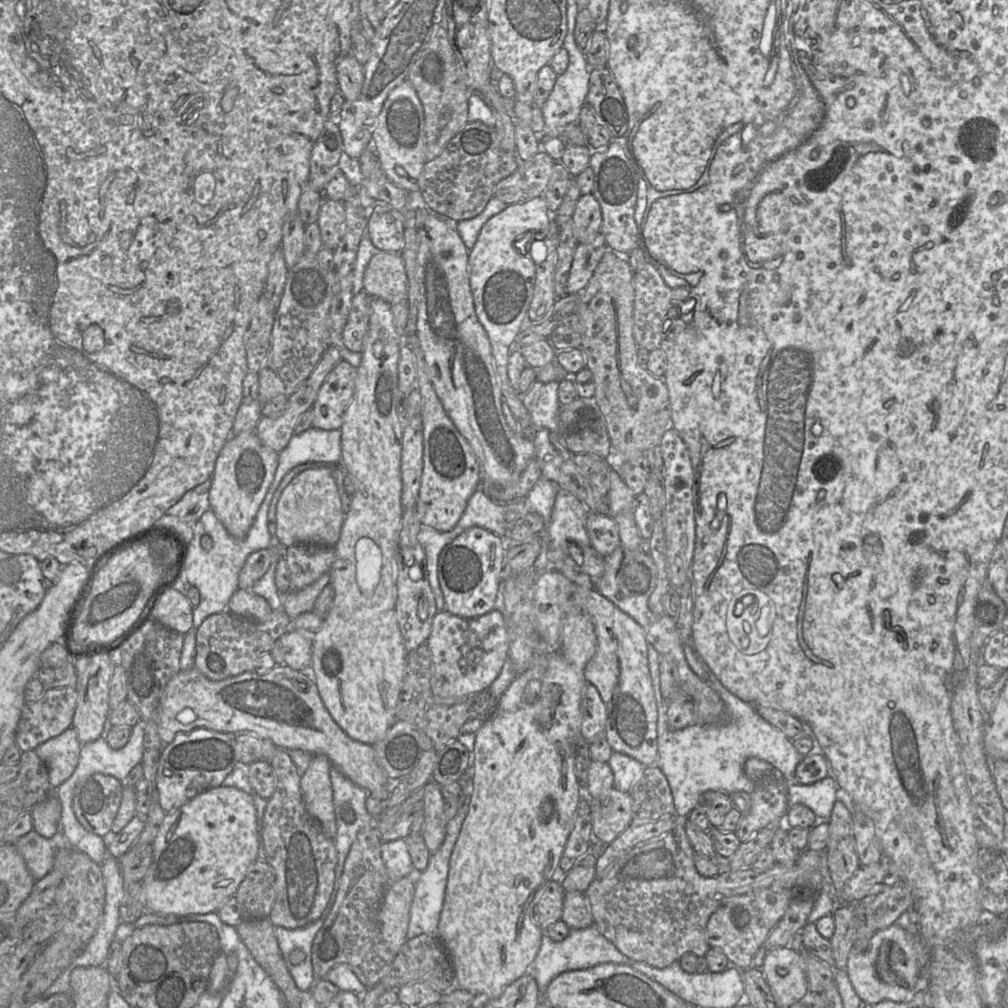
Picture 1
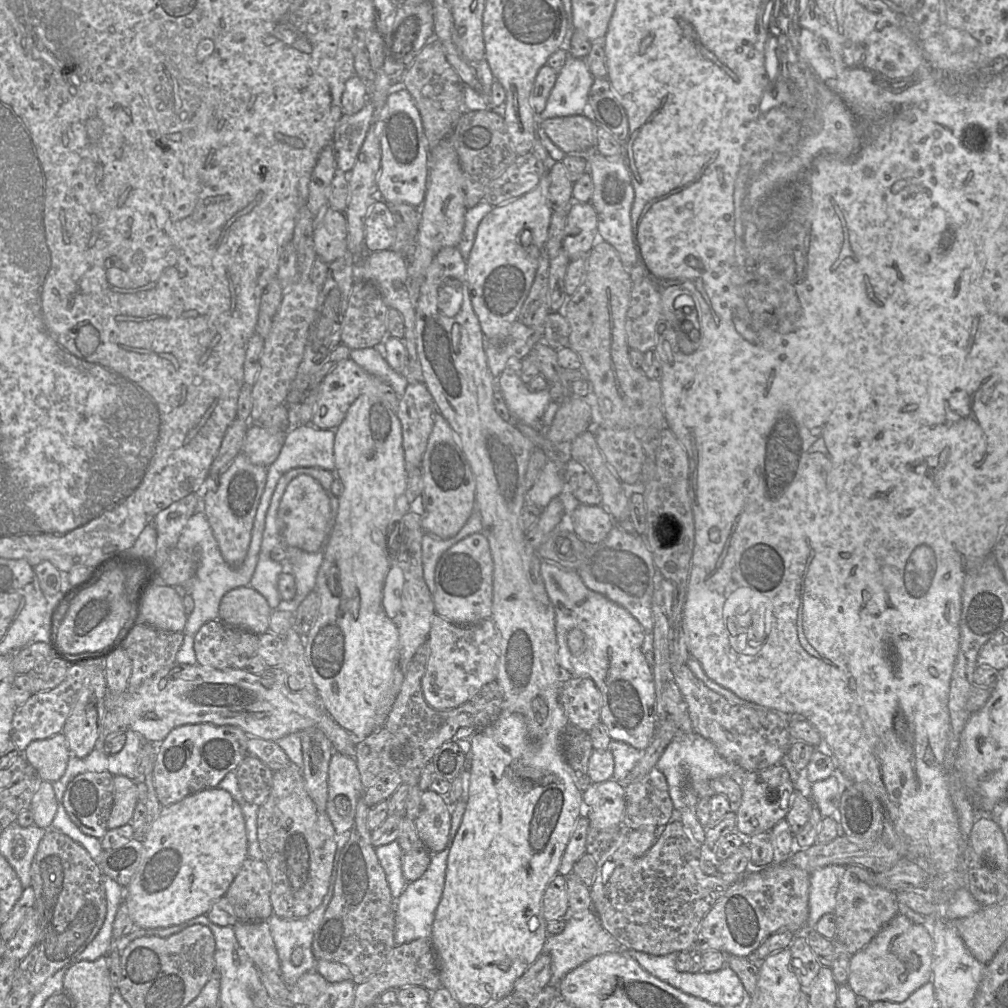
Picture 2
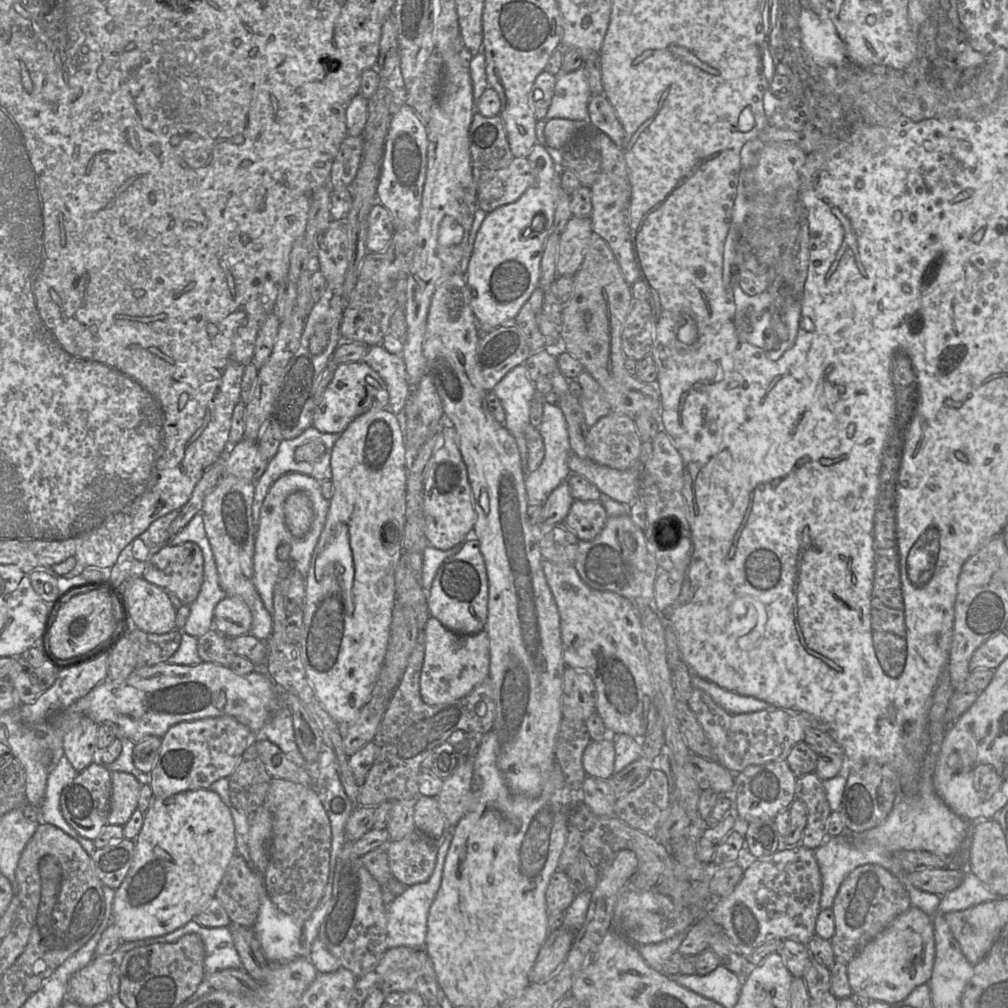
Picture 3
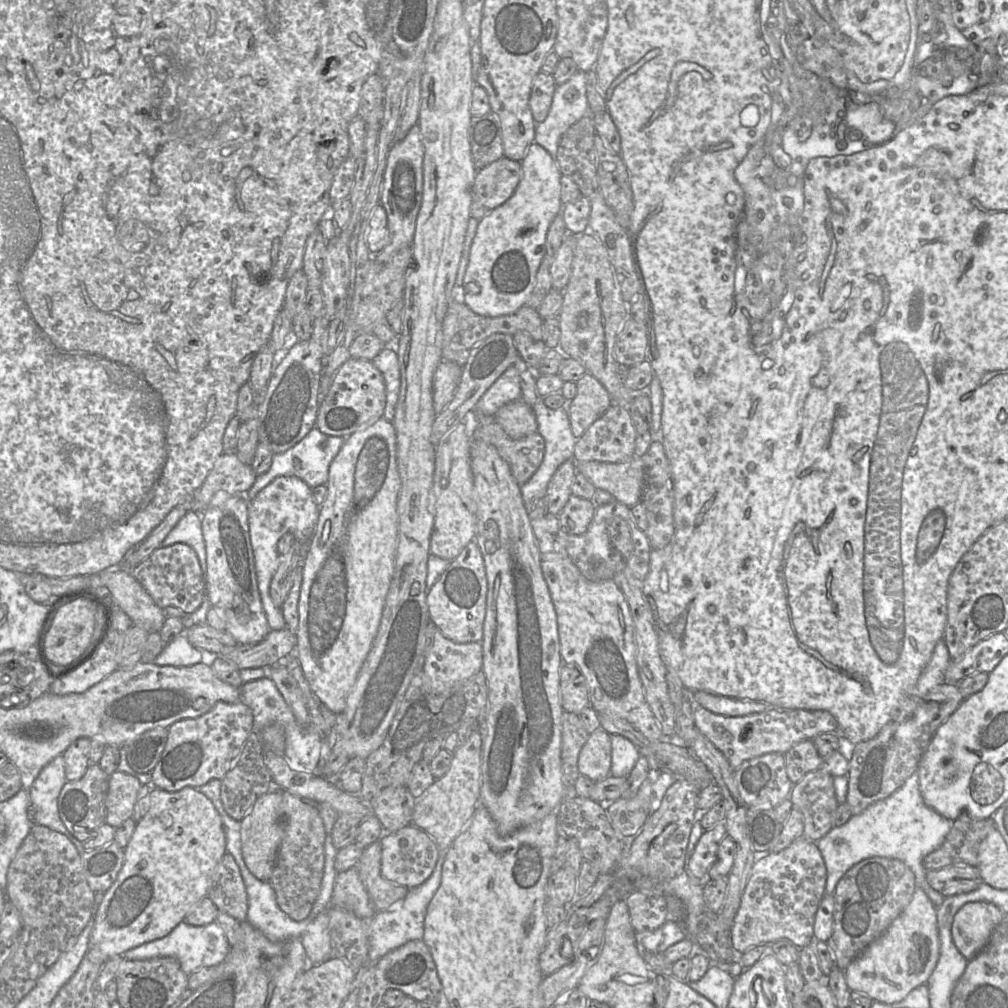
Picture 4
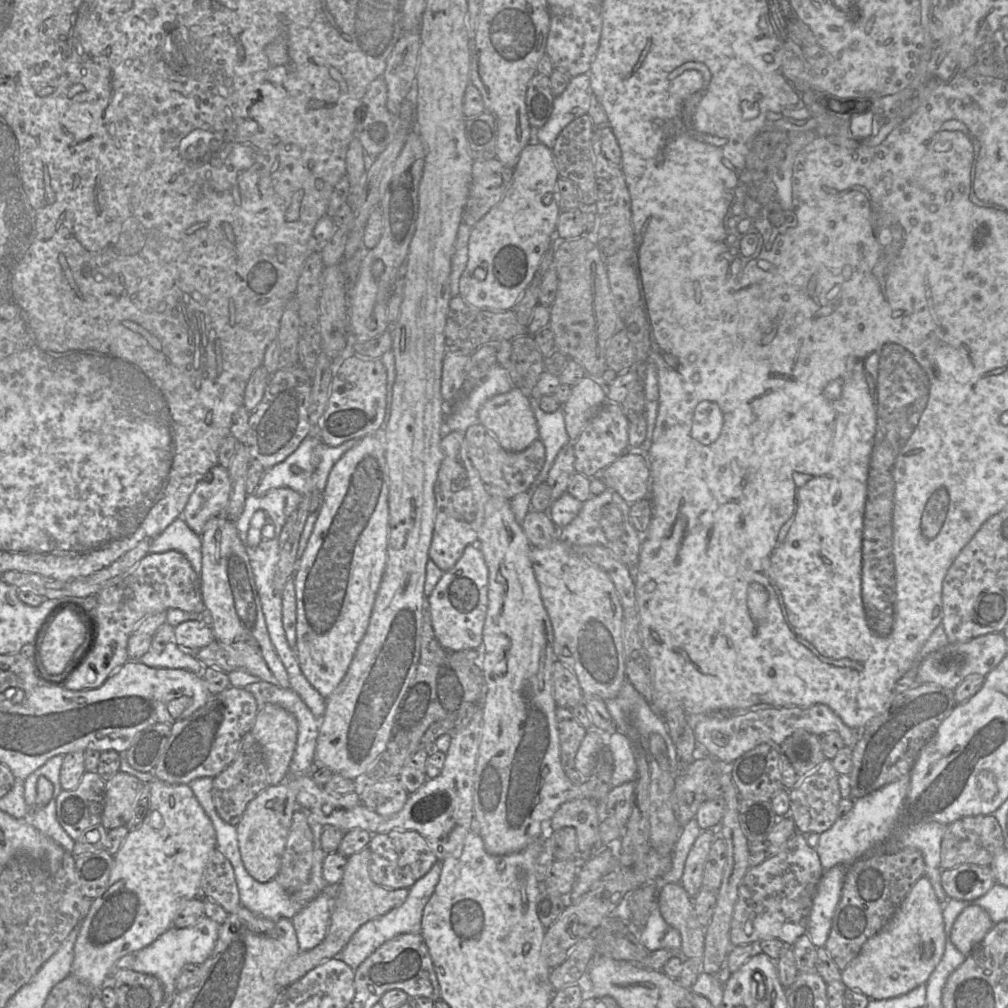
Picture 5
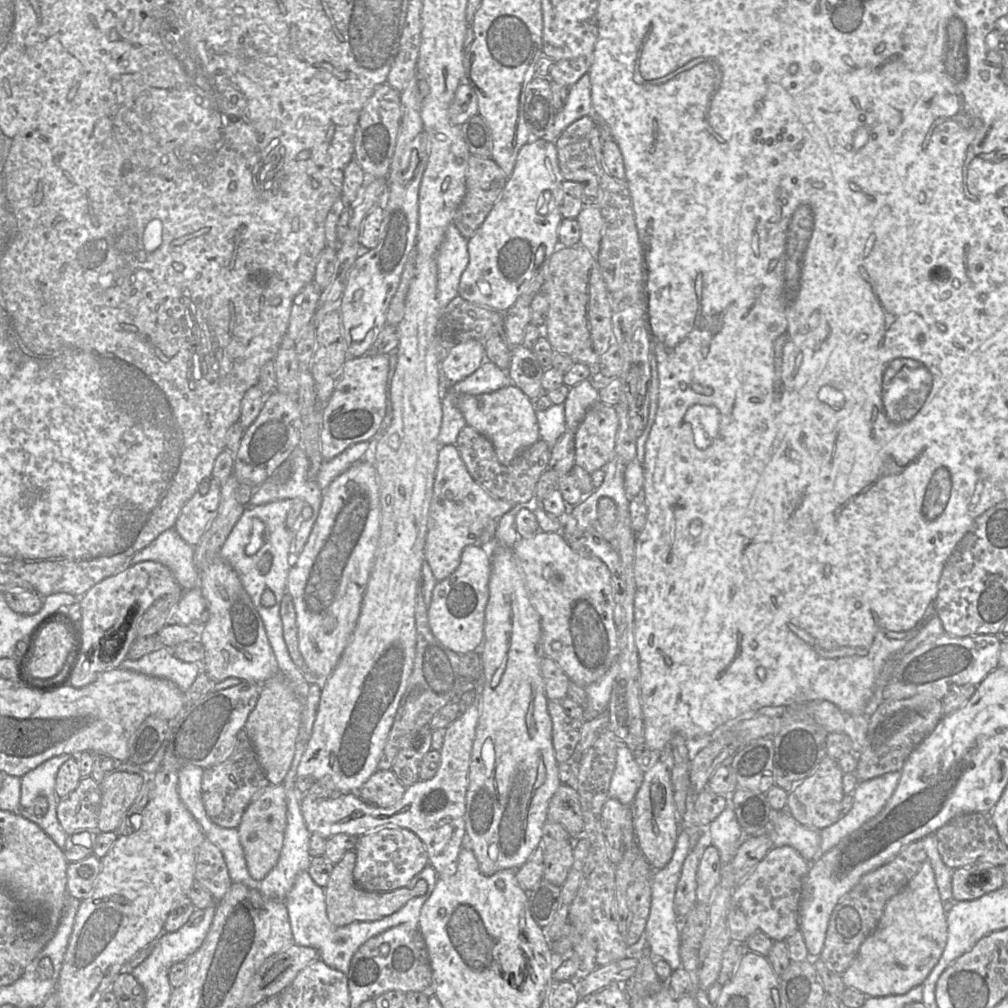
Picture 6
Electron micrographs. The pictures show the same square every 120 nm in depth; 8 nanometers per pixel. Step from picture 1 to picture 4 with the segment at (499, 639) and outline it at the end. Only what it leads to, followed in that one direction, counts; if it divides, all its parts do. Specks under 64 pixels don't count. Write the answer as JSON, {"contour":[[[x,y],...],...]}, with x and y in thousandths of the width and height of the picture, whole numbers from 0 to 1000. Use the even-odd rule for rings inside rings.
{"contour":[[[433,623],[420,666],[429,688],[437,688],[478,666],[478,655],[477,637],[451,638]]]}

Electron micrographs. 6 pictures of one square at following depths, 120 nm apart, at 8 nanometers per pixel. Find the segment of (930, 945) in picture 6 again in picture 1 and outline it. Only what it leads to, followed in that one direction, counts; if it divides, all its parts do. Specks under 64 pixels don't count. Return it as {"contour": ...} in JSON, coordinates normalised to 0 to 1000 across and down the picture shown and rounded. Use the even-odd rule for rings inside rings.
{"contour":[[[889,916],[870,923],[857,943],[844,941],[839,963],[844,977],[860,996],[875,992],[898,993],[911,972],[911,948],[905,930]]]}

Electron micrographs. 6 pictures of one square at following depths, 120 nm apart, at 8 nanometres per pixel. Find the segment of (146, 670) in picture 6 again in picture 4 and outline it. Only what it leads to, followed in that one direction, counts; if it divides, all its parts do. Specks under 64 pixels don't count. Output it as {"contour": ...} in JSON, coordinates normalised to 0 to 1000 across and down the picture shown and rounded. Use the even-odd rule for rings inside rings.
{"contour":[[[179,629],[154,653],[157,661],[185,662],[202,657],[205,649],[192,642],[184,629]]]}

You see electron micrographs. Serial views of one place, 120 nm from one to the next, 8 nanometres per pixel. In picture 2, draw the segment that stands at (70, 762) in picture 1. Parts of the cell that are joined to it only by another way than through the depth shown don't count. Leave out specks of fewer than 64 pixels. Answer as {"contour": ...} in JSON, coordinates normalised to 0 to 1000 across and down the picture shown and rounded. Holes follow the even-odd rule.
{"contour":[[[61,726],[46,733],[32,735],[23,748],[42,774],[53,777],[64,767],[69,743]]]}

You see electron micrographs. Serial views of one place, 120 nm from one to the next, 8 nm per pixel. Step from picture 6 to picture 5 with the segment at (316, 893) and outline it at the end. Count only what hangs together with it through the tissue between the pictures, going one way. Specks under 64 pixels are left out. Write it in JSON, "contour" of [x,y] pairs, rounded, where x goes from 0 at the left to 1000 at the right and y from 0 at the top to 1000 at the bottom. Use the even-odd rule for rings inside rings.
{"contour":[[[434,854],[418,872],[406,881],[404,892],[399,898],[359,918],[332,950],[338,951],[353,962],[363,950],[385,933],[397,927],[417,927],[420,904],[436,875],[437,867],[438,855]],[[322,884],[289,912],[298,943],[307,943],[323,930],[329,904],[329,893]]]}

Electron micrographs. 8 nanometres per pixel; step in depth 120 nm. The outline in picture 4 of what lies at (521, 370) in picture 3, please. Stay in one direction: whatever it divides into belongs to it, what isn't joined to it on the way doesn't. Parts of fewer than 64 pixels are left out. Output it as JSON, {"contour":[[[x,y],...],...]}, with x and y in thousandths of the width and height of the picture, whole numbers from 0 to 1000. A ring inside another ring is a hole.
{"contour":[[[506,363],[479,391],[470,408],[491,413],[501,401],[517,396],[516,374],[510,363]]]}

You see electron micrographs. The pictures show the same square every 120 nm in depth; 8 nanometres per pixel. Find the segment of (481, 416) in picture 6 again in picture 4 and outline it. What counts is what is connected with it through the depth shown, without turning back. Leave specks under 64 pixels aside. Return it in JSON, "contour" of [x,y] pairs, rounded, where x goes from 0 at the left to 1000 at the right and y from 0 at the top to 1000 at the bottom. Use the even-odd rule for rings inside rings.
{"contour":[[[518,396],[501,401],[490,414],[508,436],[514,437],[533,429],[533,417],[529,406]]]}

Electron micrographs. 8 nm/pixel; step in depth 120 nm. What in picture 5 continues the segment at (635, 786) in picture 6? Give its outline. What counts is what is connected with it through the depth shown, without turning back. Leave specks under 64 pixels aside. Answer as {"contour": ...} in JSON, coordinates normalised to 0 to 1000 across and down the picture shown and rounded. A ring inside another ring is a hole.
{"contour":[[[608,726],[601,731],[601,742],[608,751],[606,781],[610,782],[632,772],[630,742],[626,733],[616,726]]]}

